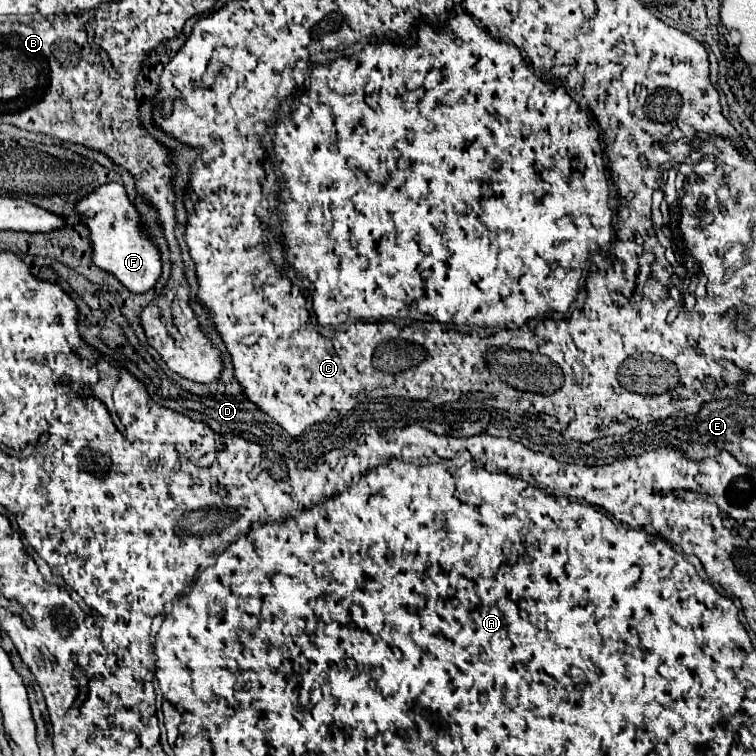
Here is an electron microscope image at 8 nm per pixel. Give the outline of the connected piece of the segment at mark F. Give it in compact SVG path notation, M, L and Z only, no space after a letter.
M112 182L100 190L94 190L88 194L88 198L82 198L78 202L78 212L92 232L96 266L114 274L134 294L144 294L158 284L162 274L158 244L150 238L150 232L142 222L142 214L136 210L134 202L130 202L122 184Z

